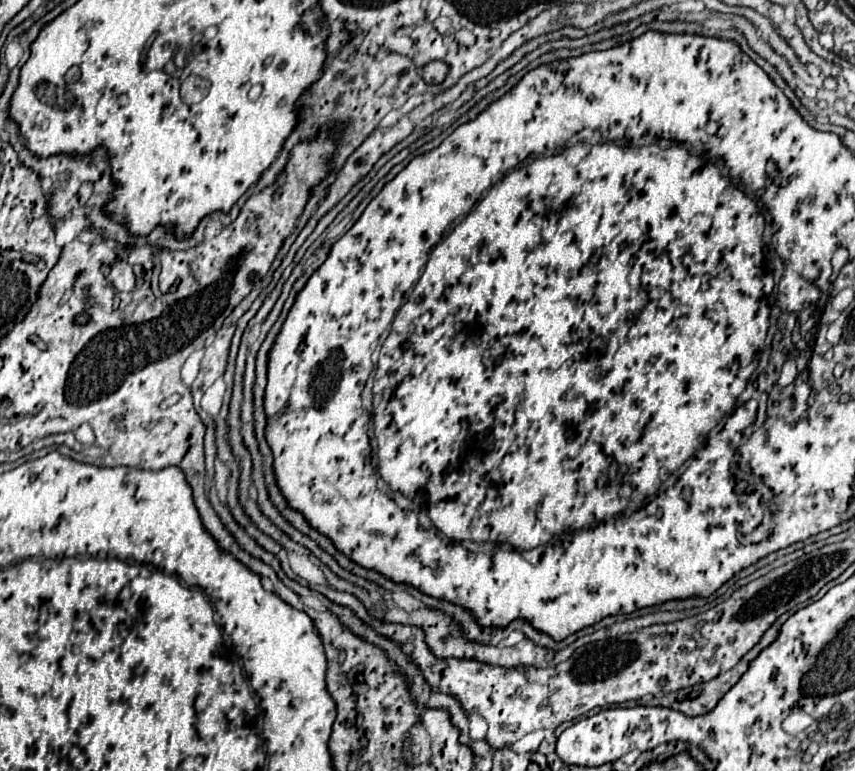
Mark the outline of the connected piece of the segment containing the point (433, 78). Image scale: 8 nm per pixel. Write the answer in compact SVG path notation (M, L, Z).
M432 61L432 63L428 63L426 67L424 67L424 79L426 79L426 83L434 83L434 85L438 85L438 83L442 83L444 79L446 79L446 75L448 75L448 65L444 63L444 61Z

